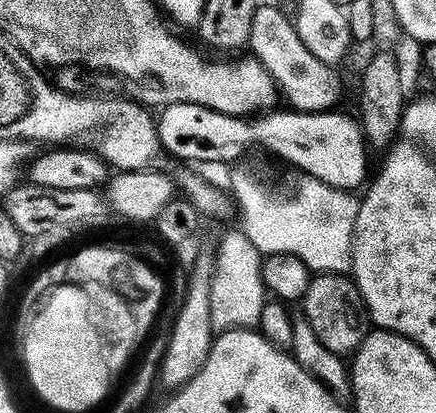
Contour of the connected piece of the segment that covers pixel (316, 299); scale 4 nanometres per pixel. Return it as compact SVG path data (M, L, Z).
M316 273L307 283L301 304L301 313L307 318L321 345L340 356L355 353L365 333L365 307L359 289L347 274Z

